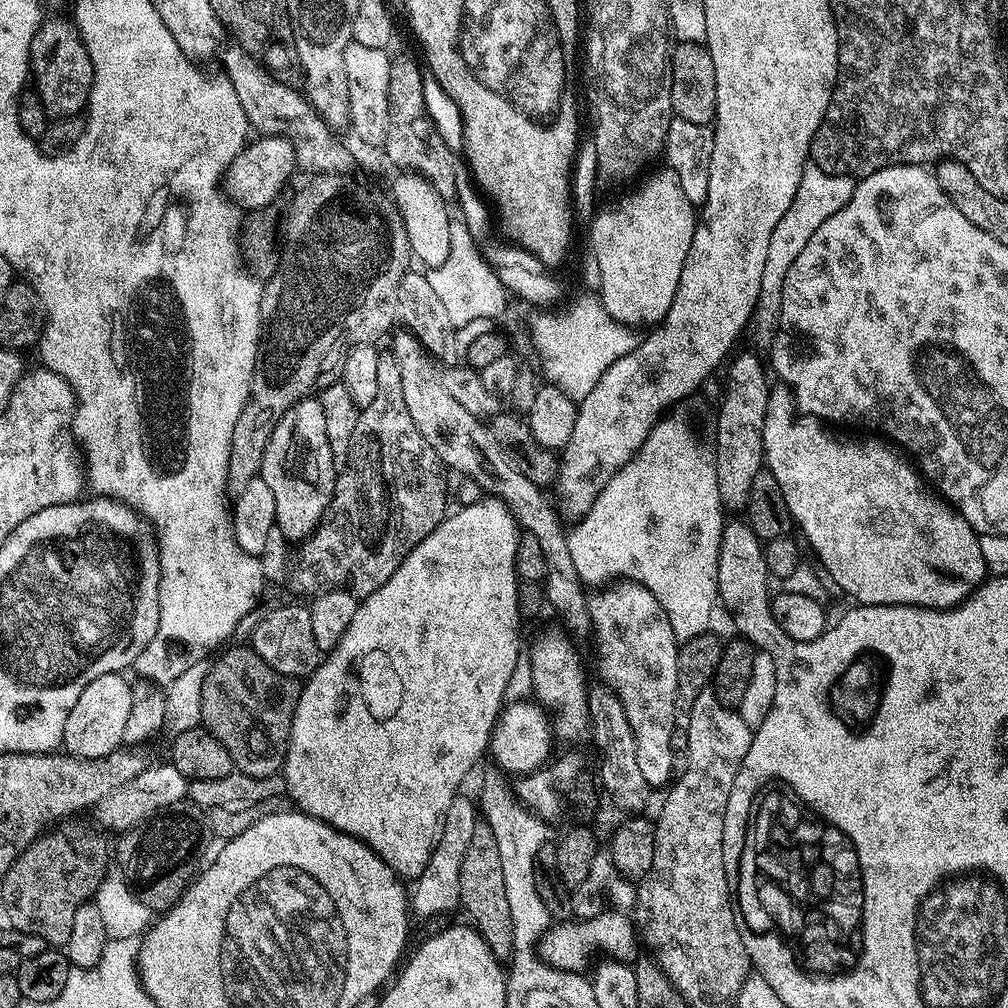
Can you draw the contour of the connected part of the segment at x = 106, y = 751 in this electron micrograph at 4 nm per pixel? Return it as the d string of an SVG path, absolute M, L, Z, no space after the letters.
M119 672L102 674L102 678L94 678L94 682L82 690L78 702L74 702L74 710L70 710L70 718L66 718L62 748L67 755L93 760L108 756L125 743L124 731L132 713L134 697L132 684L124 678Z

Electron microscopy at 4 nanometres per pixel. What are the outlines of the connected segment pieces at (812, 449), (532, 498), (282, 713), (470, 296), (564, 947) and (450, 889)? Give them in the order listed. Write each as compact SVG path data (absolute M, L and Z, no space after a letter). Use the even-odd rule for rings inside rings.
M783 382L777 385L769 391L766 402L766 468L778 478L782 498L786 498L795 527L804 531L809 546L824 563L827 579L832 579L846 595L853 596L856 604L919 604L926 608L951 608L967 600L989 575L982 558L980 536L970 522L933 491L923 475L911 463L908 465L891 443L883 439L855 440L852 436L835 436L825 421L798 414L792 389Z
M409 330L393 331L391 355L396 357L402 374L402 398L406 398L406 410L414 418L414 426L430 442L434 454L444 463L445 469L457 468L461 477L478 482L481 493L501 500L508 507L517 525L524 532L534 534L542 545L542 555L546 557L546 574L542 587L547 603L562 612L567 624L572 628L587 631L590 626L588 597L584 592L586 584L580 579L578 570L574 570L574 561L570 559L570 546L562 517L547 500L545 489L538 487L526 474L522 474L508 455L494 442L494 434L488 429L481 417L470 414L442 386L440 372L428 351L420 344L419 338Z
M252 647L227 648L215 657L217 660L211 661L211 668L202 685L200 723L210 734L214 734L214 738L218 738L218 742L222 742L222 746L226 746L235 771L254 778L275 776L283 769L288 753L296 697L300 694L301 685L295 679L284 676L270 667Z
M461 218L449 219L450 226L450 254L442 266L431 269L427 273L430 285L443 301L447 313L454 325L474 322L474 318L486 318L495 321L508 308L510 293L504 288L494 270L481 256L477 244L472 240L466 222Z
M609 910L589 920L568 918L563 922L553 923L538 941L538 955L552 968L563 972L583 973L588 963L591 965L603 956L619 960L621 964L632 964L638 956L636 944L638 948L638 928L633 917L620 910Z
M458 794L454 802L450 802L450 810L446 810L446 826L442 826L442 838L438 838L438 846L430 854L430 862L426 862L426 870L416 877L410 892L410 908L420 916L438 916L451 908L459 909L460 875L462 874L462 857L470 846L470 837L474 834L474 826L478 822L478 808Z

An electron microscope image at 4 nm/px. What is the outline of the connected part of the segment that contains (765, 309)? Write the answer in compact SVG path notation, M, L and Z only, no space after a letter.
M794 194L794 202L790 202L790 210L782 214L782 222L774 226L774 235L770 237L770 247L766 253L766 266L762 273L762 290L758 290L758 302L752 311L752 318L748 322L747 335L752 335L751 347L756 350L771 349L772 339L776 337L776 328L780 324L780 307L782 306L782 286L786 282L786 274L790 274L790 266L794 266L794 258L802 254L806 242L838 210L842 210L846 202L842 200L810 200L806 194Z

